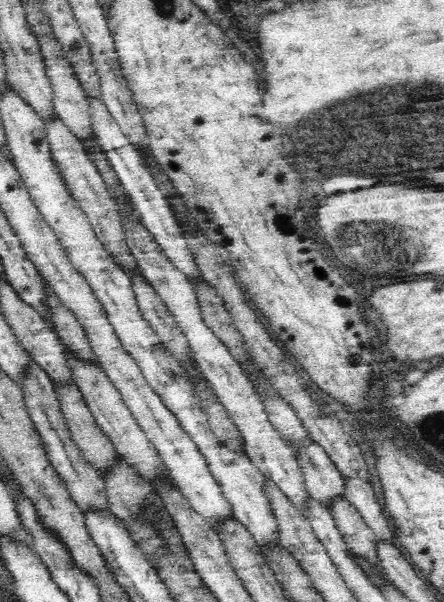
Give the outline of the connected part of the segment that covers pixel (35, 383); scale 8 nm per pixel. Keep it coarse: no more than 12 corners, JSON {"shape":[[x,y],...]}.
{"shape":[[27,353],[16,383],[76,504],[114,516],[102,478],[70,440],[49,373]]}

